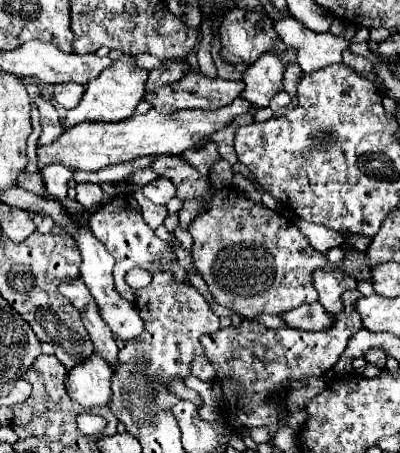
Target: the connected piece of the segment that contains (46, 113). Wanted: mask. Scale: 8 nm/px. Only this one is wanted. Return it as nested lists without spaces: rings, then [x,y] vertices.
[[[40,97],[34,103],[36,103],[36,107],[40,111],[40,119],[42,119],[42,135],[38,139],[38,145],[46,145],[46,143],[56,141],[64,133],[64,127],[58,119],[58,113],[56,113],[54,105],[50,101],[40,99]]]

